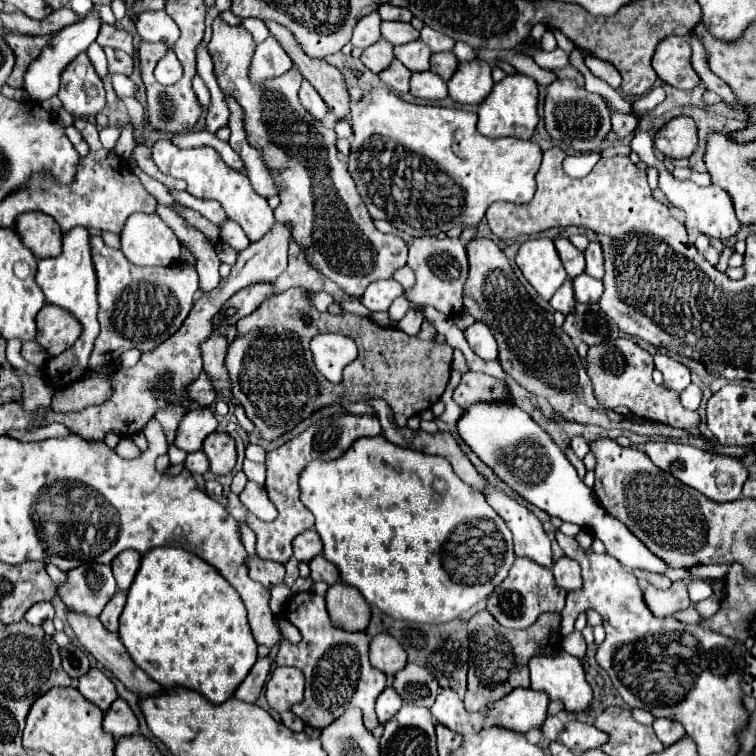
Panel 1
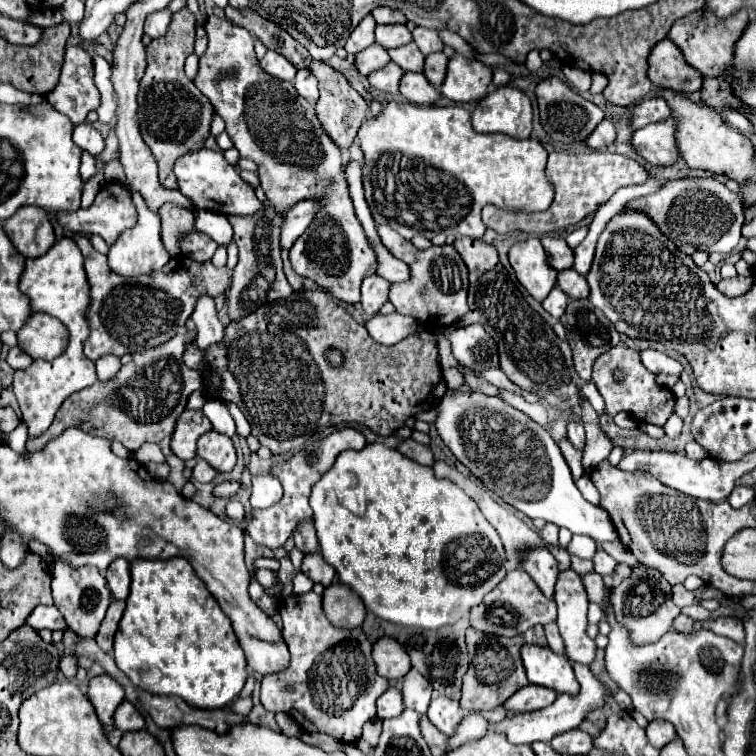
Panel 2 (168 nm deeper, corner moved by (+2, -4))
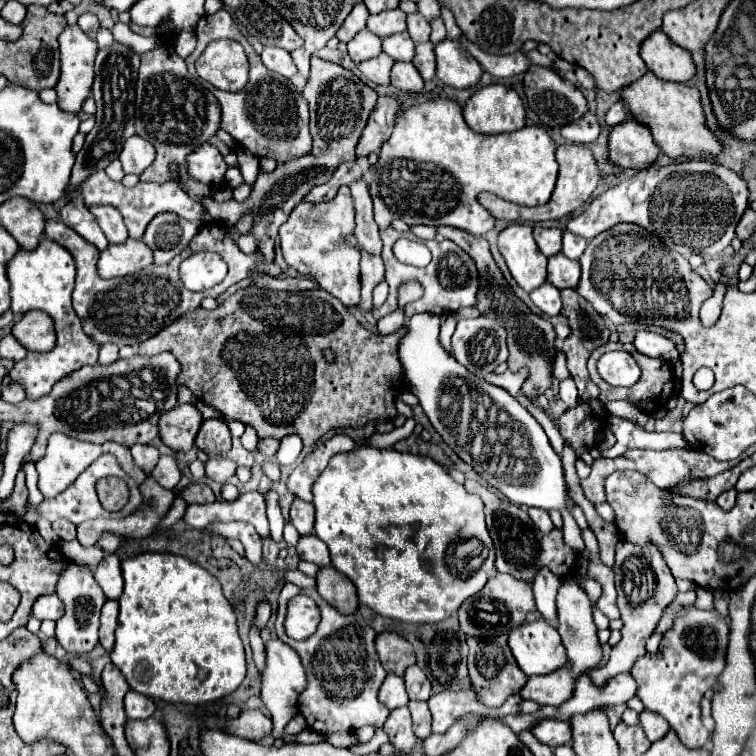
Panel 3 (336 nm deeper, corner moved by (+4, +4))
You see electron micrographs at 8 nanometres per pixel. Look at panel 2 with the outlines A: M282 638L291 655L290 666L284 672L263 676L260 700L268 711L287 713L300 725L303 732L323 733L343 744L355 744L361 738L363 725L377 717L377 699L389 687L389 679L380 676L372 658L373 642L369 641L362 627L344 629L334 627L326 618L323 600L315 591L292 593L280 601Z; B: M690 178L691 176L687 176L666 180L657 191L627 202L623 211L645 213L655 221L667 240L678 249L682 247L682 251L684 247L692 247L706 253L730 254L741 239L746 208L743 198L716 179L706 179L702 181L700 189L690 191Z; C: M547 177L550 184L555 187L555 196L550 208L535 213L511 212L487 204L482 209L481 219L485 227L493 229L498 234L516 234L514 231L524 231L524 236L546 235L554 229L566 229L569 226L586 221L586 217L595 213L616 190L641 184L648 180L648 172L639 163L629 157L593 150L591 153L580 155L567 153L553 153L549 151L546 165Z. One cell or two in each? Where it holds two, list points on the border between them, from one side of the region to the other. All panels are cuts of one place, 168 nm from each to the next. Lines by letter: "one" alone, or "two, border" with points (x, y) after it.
A: one
B: one
C: one

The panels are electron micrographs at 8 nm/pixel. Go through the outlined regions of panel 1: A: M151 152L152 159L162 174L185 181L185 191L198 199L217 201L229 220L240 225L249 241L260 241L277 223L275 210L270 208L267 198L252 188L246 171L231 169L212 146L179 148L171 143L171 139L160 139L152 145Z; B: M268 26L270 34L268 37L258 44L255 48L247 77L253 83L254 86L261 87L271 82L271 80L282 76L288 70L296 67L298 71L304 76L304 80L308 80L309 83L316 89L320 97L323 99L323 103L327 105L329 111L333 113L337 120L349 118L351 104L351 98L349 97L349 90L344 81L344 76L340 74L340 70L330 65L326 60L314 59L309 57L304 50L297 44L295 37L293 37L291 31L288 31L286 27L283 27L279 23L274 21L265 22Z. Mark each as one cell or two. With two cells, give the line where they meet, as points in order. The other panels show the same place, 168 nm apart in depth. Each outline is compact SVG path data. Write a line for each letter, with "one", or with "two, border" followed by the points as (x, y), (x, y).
A: one
B: two, border (271, 33), (283, 50), (295, 66)

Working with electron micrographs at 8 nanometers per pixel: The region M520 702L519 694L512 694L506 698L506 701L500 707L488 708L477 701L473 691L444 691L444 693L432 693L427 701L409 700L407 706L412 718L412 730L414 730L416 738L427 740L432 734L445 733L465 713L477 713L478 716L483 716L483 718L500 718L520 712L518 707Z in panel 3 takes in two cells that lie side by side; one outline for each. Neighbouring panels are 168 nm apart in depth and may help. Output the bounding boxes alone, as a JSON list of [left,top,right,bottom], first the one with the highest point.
[[427,691,520,734],[407,700,432,740]]

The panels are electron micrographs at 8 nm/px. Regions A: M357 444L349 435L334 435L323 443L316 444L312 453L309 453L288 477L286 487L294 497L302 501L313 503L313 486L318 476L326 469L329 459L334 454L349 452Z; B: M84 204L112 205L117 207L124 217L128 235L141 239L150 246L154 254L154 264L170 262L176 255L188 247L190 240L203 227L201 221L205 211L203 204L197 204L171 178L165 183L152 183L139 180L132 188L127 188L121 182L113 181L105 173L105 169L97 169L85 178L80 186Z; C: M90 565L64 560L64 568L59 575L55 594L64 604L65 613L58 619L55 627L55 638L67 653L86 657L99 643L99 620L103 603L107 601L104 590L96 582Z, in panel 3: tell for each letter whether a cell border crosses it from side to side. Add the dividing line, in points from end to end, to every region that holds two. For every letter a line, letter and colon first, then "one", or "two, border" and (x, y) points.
A: one
B: two, border (200, 220), (189, 220), (171, 211), (158, 212), (147, 223), (141, 237)
C: one

